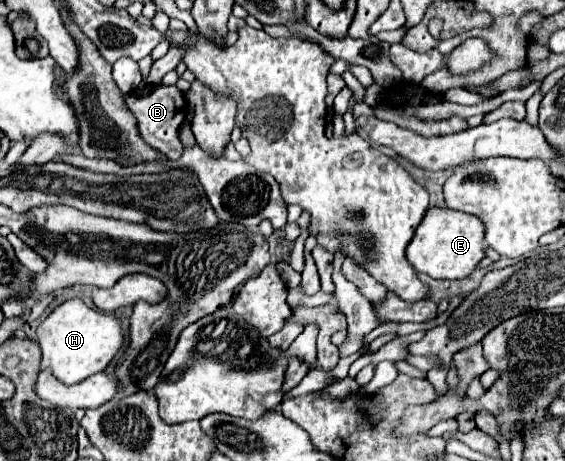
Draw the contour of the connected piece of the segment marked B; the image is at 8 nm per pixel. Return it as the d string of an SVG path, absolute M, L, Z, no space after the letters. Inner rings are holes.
M155 86L151 90L133 90L129 94L125 94L125 104L131 110L131 114L137 118L137 130L139 136L153 146L155 150L159 150L163 156L167 156L169 160L175 160L181 156L183 146L179 142L179 128L185 122L187 116L187 102L183 92L177 86Z

